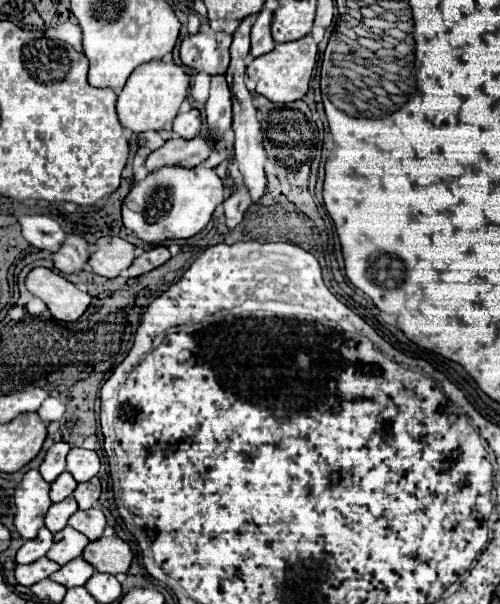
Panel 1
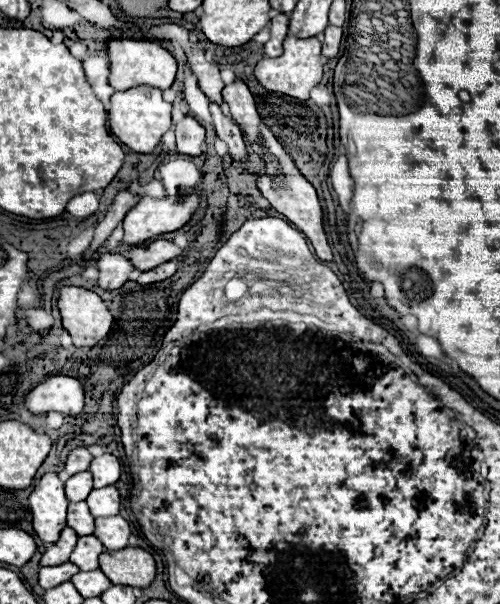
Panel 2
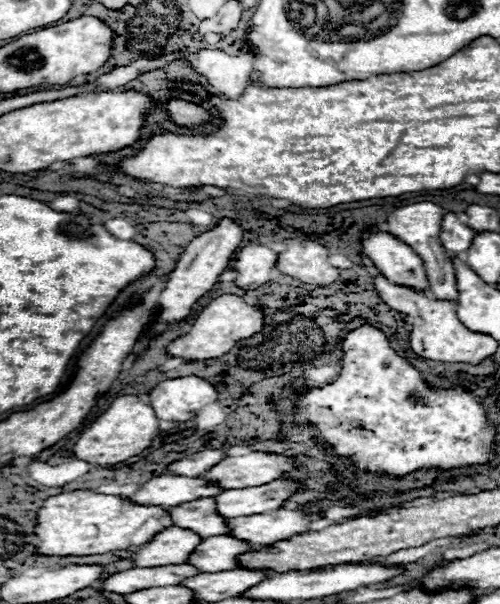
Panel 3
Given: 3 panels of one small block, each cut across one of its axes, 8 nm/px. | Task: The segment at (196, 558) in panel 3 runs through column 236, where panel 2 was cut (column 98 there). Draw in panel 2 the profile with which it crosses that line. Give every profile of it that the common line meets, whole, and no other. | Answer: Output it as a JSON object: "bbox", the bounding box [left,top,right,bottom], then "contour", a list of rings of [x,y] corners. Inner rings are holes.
{"bbox":[70,536,104,570],"contour":[[[80,536],[74,552],[70,554],[70,562],[76,564],[80,570],[98,570],[98,556],[104,552],[104,546],[96,536]]]}

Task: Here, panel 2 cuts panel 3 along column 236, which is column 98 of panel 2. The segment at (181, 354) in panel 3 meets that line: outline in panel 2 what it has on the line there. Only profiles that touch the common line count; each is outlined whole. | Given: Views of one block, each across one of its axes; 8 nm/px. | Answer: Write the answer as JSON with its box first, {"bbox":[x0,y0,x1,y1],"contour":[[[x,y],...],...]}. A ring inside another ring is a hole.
{"bbox":[58,286,114,346],"contour":[[[64,286],[58,294],[58,308],[64,328],[70,332],[74,346],[96,346],[108,336],[114,318],[102,298],[78,286]]]}

